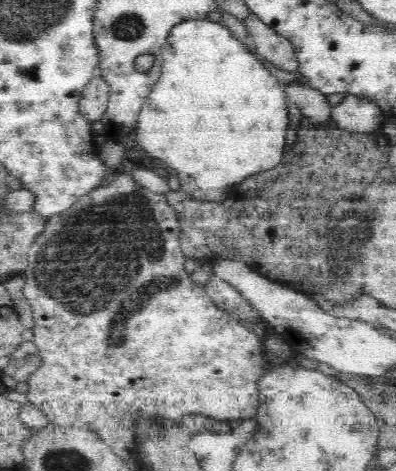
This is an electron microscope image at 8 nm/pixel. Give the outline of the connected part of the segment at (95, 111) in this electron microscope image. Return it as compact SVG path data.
M98 75L84 87L79 102L79 111L90 121L104 120L108 107L110 89Z

